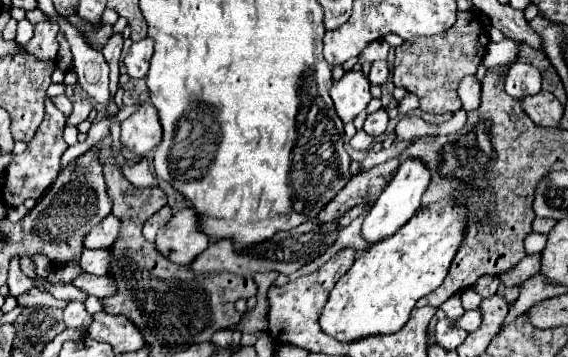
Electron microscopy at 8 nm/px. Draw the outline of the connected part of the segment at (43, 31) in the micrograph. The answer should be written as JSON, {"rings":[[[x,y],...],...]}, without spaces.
{"rings":[[[42,22],[34,26],[34,36],[22,44],[22,50],[28,54],[36,56],[38,60],[54,60],[58,52],[58,42],[56,42],[58,26],[50,22]]]}

